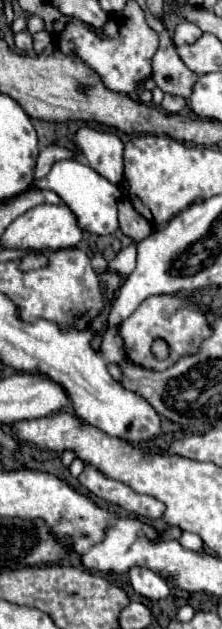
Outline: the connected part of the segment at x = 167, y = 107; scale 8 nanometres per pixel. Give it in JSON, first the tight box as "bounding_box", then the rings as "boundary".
{"bounding_box":[161,94,185,114],"boundary":[[[165,94],[163,102],[161,102],[163,110],[169,112],[169,114],[179,114],[181,110],[185,110],[185,100],[181,96],[173,96],[173,94]]]}

